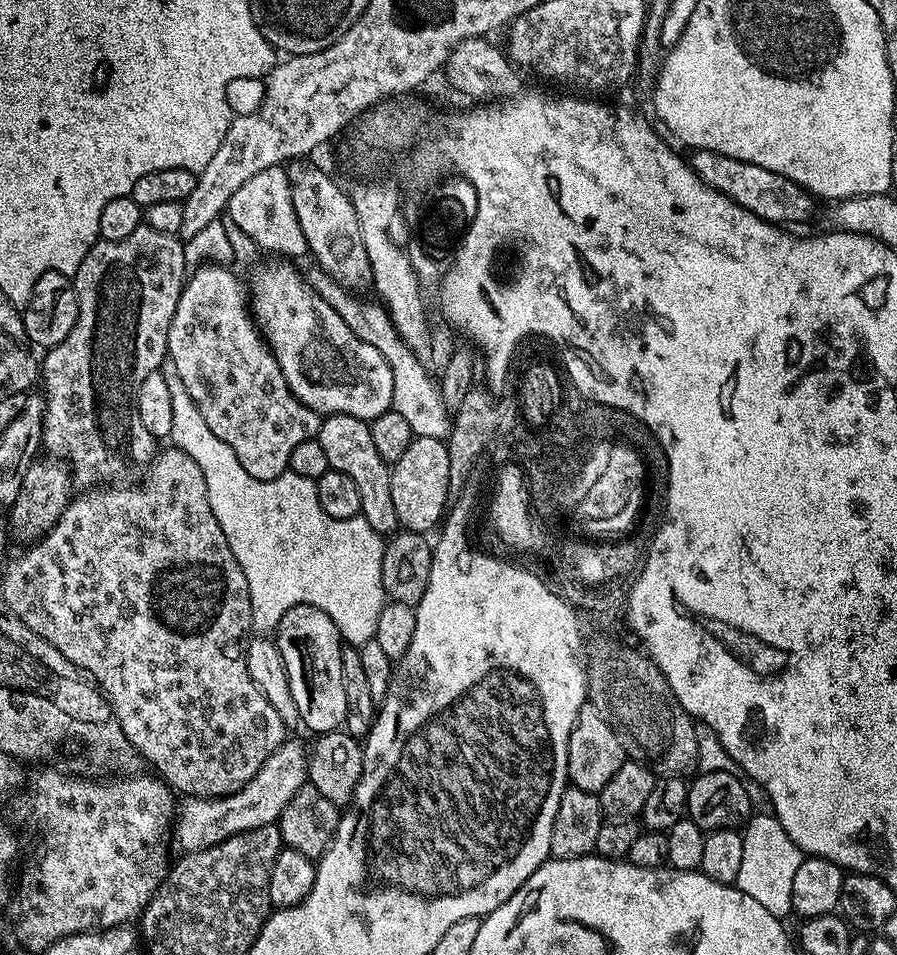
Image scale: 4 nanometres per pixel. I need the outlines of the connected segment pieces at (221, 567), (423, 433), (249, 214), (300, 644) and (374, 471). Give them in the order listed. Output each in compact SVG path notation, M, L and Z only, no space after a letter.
M168 446L165 452L164 449L157 451L143 476L141 484L96 486L81 491L80 497L77 495L69 499L67 510L60 515L53 528L39 540L29 543L25 547L28 549L17 560L7 561L8 569L4 572L6 608L11 615L30 626L34 634L61 652L81 673L95 681L112 705L112 715L122 726L122 734L126 734L132 747L143 759L145 756L157 768L155 771L163 777L169 788L177 793L185 792L183 795L188 798L229 796L242 790L242 786L246 786L246 782L250 782L250 778L262 770L266 758L270 758L270 754L274 754L274 750L278 750L278 746L282 746L286 739L282 718L278 718L274 706L262 698L262 690L254 686L250 670L246 670L246 650L252 632L250 586L246 582L246 574L242 574L242 566L238 566L238 558L234 558L234 550L230 550L230 542L226 542L226 534L222 534L222 526L218 526L218 518L214 518L214 510L210 510L206 478L202 478L198 462L194 462L190 454L175 446Z
M318 266L313 267L309 273L305 273L305 280L312 289L329 305L348 326L351 332L362 338L368 344L374 346L387 365L390 366L390 372L393 377L393 395L391 398L391 411L394 411L409 423L412 434L417 437L447 439L452 430L451 413L445 406L444 399L441 396L439 383L428 376L425 363L413 353L405 342L394 330L393 324L389 320L389 314L386 308L378 302L364 302L354 297L349 289L330 278L328 274L322 271Z
M277 166L258 170L250 182L242 182L238 190L234 190L234 198L230 198L226 216L240 230L254 240L260 250L265 253L277 252L280 258L296 258L292 256L309 255L308 243L302 234L302 226L298 226L298 218L294 214L294 202L290 198L290 182L287 167Z
M299 604L282 614L282 622L278 622L274 639L290 678L290 690L298 706L301 725L305 729L308 727L312 734L337 731L346 718L340 626L318 606Z
M350 414L324 416L316 439L326 454L326 462L333 472L350 474L358 494L362 498L360 515L370 522L372 529L381 534L391 534L400 528L398 513L394 511L394 498L390 498L390 466L378 454L374 441L370 438L369 421L359 420Z

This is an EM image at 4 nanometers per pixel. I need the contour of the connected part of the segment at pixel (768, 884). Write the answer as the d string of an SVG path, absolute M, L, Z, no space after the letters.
M774 814L768 816L753 815L748 823L743 825L742 835L742 867L738 870L735 887L742 890L742 894L750 894L761 906L766 906L770 914L781 918L791 917L792 894L794 892L794 874L804 859L798 845L782 830L782 822Z

